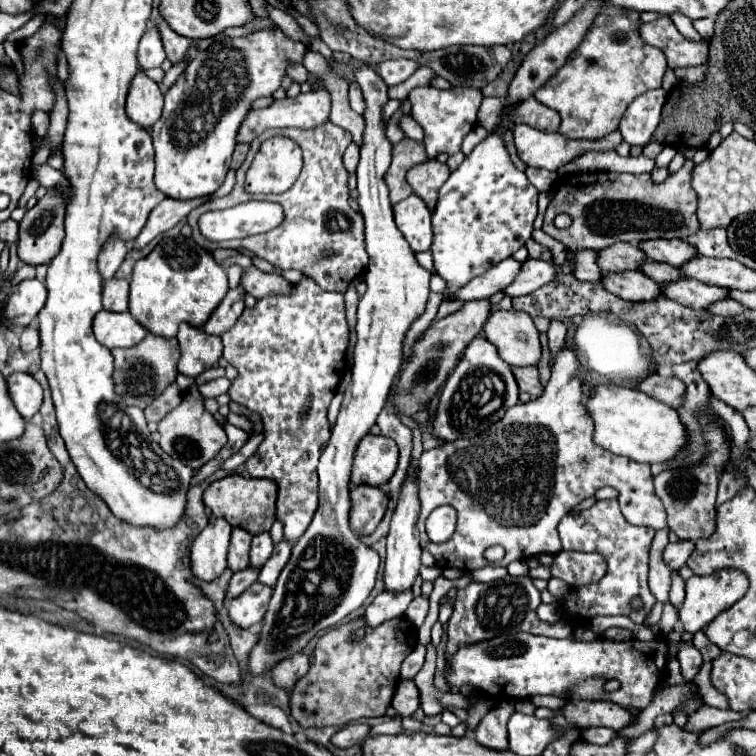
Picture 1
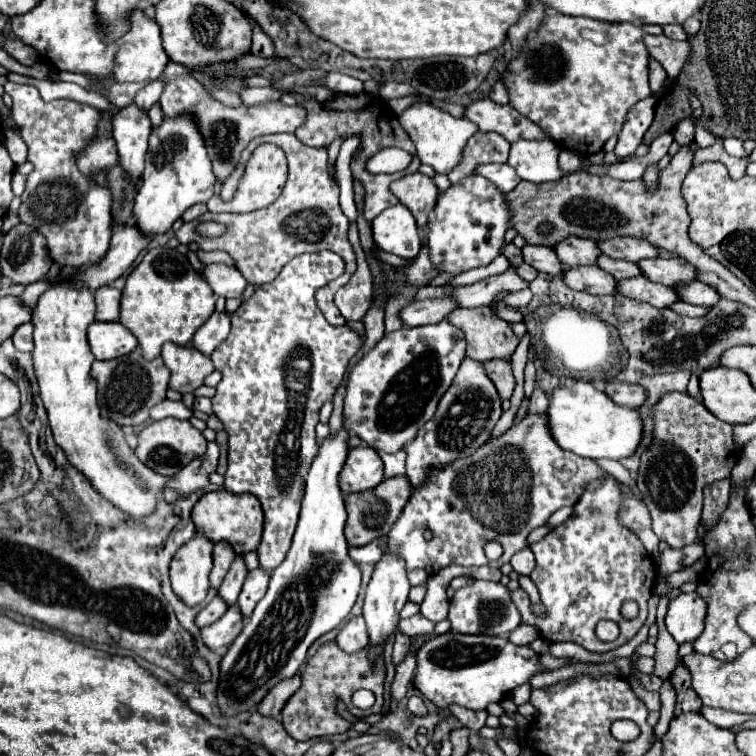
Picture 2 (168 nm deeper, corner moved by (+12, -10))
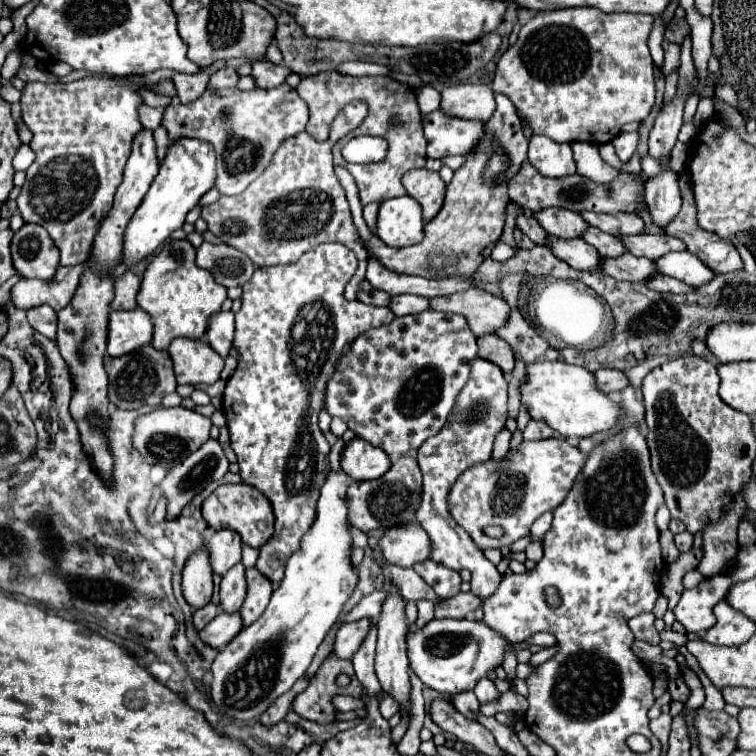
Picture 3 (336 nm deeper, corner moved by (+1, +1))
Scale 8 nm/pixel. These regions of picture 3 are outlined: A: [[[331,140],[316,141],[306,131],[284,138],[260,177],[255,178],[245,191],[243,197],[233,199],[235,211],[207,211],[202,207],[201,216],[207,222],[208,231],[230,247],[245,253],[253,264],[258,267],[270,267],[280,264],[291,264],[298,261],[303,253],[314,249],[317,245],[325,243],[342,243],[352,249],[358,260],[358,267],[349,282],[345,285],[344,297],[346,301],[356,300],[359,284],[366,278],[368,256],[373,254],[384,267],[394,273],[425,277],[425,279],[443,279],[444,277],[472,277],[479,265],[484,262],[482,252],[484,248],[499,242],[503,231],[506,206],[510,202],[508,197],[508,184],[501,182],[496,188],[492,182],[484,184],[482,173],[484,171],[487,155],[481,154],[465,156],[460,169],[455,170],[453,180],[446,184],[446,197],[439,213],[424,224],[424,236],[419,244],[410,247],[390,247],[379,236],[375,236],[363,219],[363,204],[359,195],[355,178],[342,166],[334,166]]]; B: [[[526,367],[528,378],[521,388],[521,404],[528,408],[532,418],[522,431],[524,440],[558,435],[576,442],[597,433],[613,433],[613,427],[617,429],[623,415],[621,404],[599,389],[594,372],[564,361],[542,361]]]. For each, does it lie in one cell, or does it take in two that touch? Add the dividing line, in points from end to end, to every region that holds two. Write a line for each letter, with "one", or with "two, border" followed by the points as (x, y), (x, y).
A: two, border (334, 166), (334, 175), (344, 191), (352, 221), (359, 233), (361, 244), (369, 253)
B: two, border (531, 418), (543, 419), (557, 434)

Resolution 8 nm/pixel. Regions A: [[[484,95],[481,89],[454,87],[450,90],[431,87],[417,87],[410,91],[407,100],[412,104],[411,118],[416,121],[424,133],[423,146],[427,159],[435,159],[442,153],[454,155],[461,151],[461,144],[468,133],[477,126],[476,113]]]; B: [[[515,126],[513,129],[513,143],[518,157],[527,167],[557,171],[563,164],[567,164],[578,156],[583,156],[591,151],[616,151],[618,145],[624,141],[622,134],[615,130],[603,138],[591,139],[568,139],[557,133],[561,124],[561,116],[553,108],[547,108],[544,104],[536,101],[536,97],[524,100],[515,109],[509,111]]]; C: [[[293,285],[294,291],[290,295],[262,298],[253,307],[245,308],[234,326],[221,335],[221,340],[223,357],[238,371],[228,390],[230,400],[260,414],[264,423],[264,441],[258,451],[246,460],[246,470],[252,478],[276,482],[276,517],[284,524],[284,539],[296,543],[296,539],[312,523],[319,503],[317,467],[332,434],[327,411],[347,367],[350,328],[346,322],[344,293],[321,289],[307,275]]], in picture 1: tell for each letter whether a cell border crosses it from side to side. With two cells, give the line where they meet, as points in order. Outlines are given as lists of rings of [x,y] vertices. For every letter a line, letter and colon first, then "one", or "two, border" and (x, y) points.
A: one
B: two, border (515, 124), (523, 123), (541, 131), (556, 132)
C: one

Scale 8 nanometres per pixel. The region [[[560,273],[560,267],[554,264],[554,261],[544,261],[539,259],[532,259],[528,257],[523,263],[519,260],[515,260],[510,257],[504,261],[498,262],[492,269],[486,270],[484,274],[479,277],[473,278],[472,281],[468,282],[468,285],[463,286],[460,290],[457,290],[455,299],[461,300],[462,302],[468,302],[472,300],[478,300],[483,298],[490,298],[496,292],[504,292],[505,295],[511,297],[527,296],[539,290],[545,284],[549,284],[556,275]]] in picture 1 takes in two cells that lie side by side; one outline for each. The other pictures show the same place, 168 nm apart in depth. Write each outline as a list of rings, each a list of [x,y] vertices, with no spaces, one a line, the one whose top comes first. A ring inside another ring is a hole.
[[[510,257],[498,262],[492,269],[486,270],[484,274],[473,278],[468,285],[457,290],[455,299],[462,302],[490,298],[496,292],[502,292],[505,287],[512,285],[513,279],[521,270],[521,261]]]
[[[528,257],[521,263],[521,270],[513,279],[512,285],[505,287],[505,295],[511,297],[527,296],[549,284],[560,273],[560,267],[554,261],[544,261]]]

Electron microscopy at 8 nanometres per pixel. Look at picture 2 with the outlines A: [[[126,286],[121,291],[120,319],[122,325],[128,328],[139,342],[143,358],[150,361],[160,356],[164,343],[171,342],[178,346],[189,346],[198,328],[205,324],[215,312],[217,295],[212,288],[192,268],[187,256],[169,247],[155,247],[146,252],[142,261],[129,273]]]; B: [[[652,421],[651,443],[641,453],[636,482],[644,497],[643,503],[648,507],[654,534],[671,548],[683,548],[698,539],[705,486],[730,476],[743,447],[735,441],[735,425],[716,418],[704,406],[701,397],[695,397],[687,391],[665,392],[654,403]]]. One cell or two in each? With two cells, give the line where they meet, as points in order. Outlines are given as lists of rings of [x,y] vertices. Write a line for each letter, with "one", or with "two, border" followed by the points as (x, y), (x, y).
A: one
B: one

